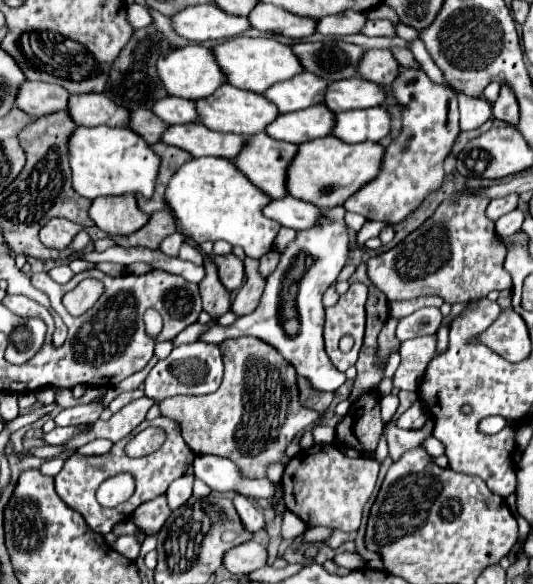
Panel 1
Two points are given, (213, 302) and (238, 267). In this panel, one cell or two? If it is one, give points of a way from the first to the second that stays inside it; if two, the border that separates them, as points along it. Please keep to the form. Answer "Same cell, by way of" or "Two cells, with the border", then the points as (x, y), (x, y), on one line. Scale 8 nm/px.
Two cells, with the border (208, 256), (209, 261), (213, 262), (217, 268), (220, 282), (226, 287), (226, 290), (230, 291)

